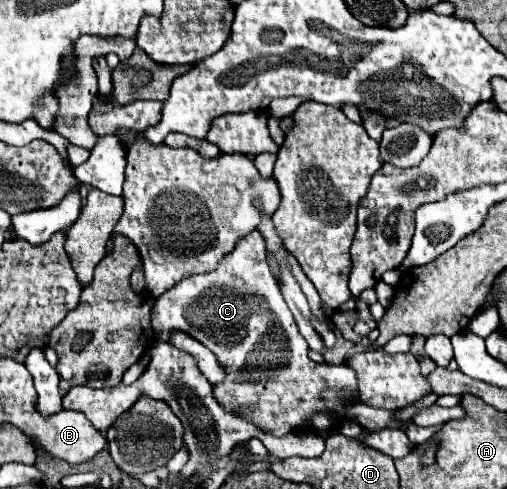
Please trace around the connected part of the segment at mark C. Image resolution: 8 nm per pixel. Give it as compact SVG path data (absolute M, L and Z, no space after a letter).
M258 231L242 237L242 241L238 241L238 245L234 247L234 253L226 255L218 263L218 269L204 275L186 277L178 281L176 287L170 287L166 293L158 295L154 303L152 325L158 341L168 343L174 331L182 331L206 345L226 367L224 383L214 387L218 403L226 411L242 409L240 417L260 425L274 437L304 429L304 421L316 411L324 411L332 419L338 419L338 411L344 409L344 405L358 401L356 375L350 367L318 365L308 359L308 345L298 333L294 317L266 263L266 243Z

